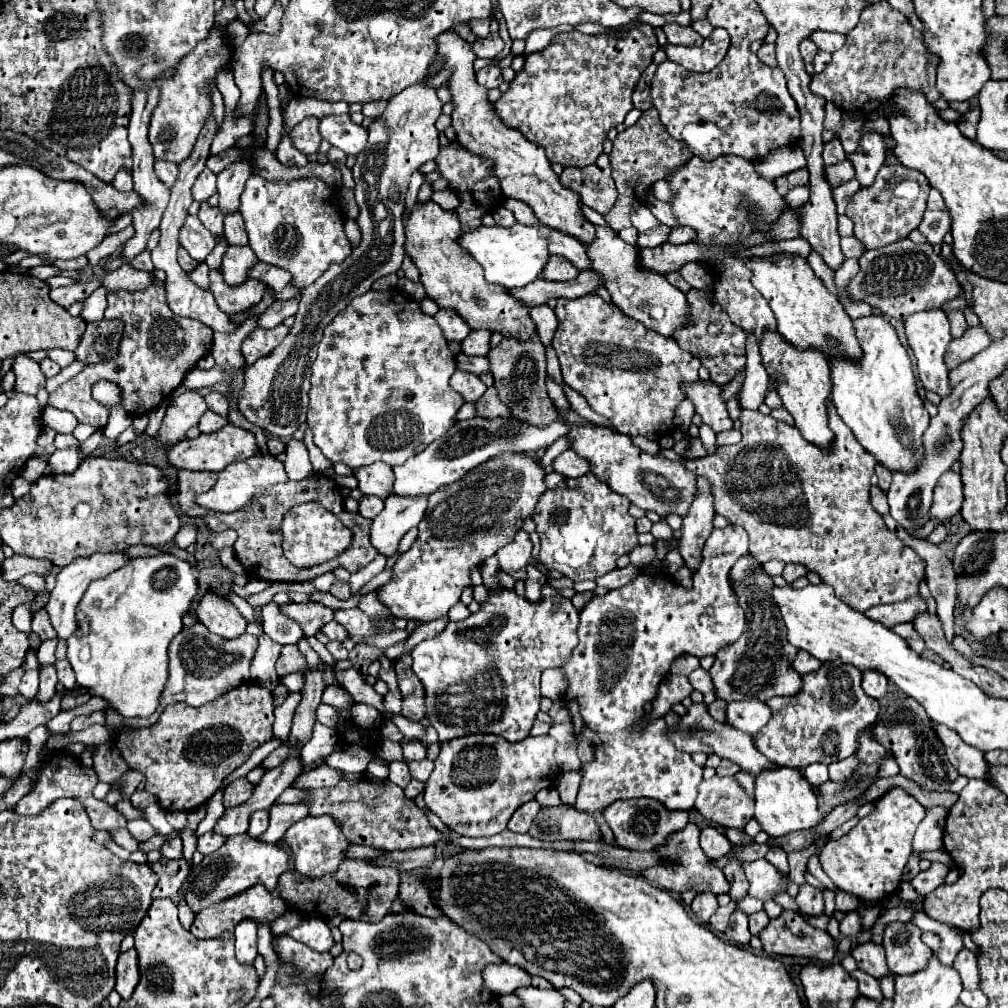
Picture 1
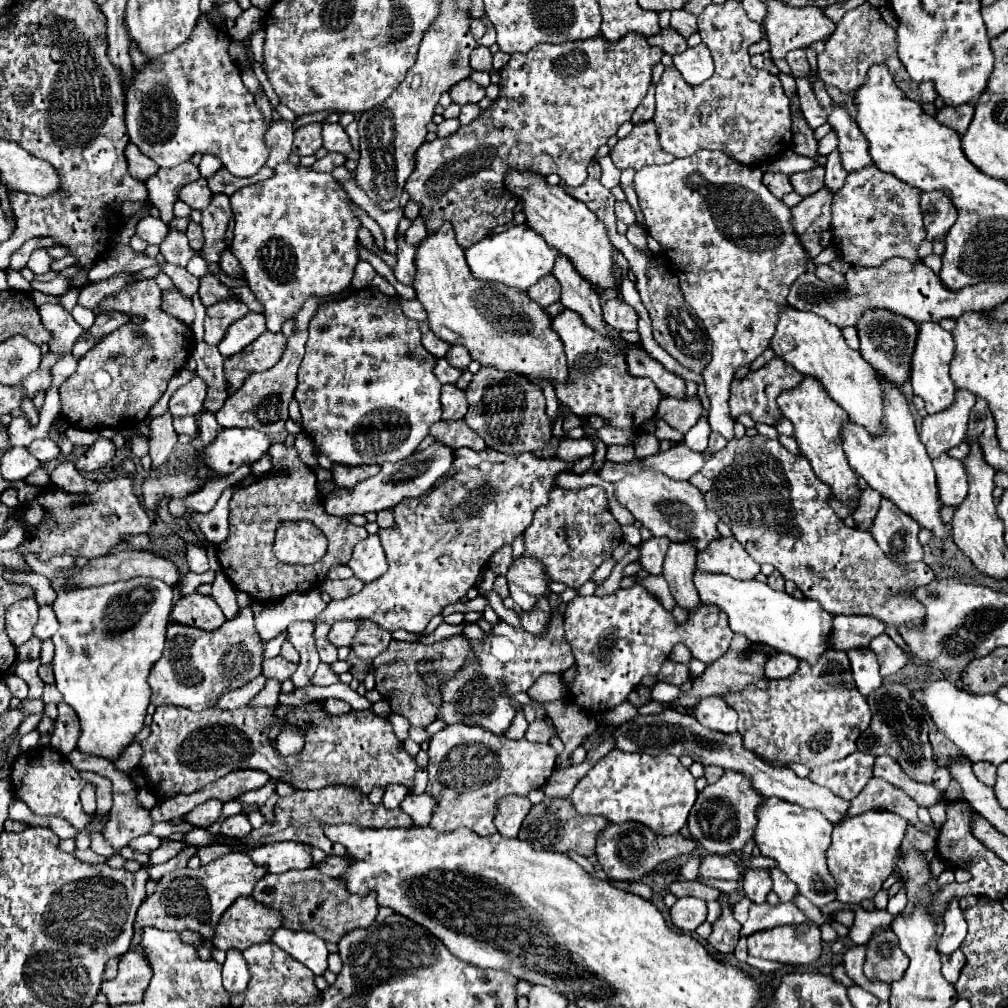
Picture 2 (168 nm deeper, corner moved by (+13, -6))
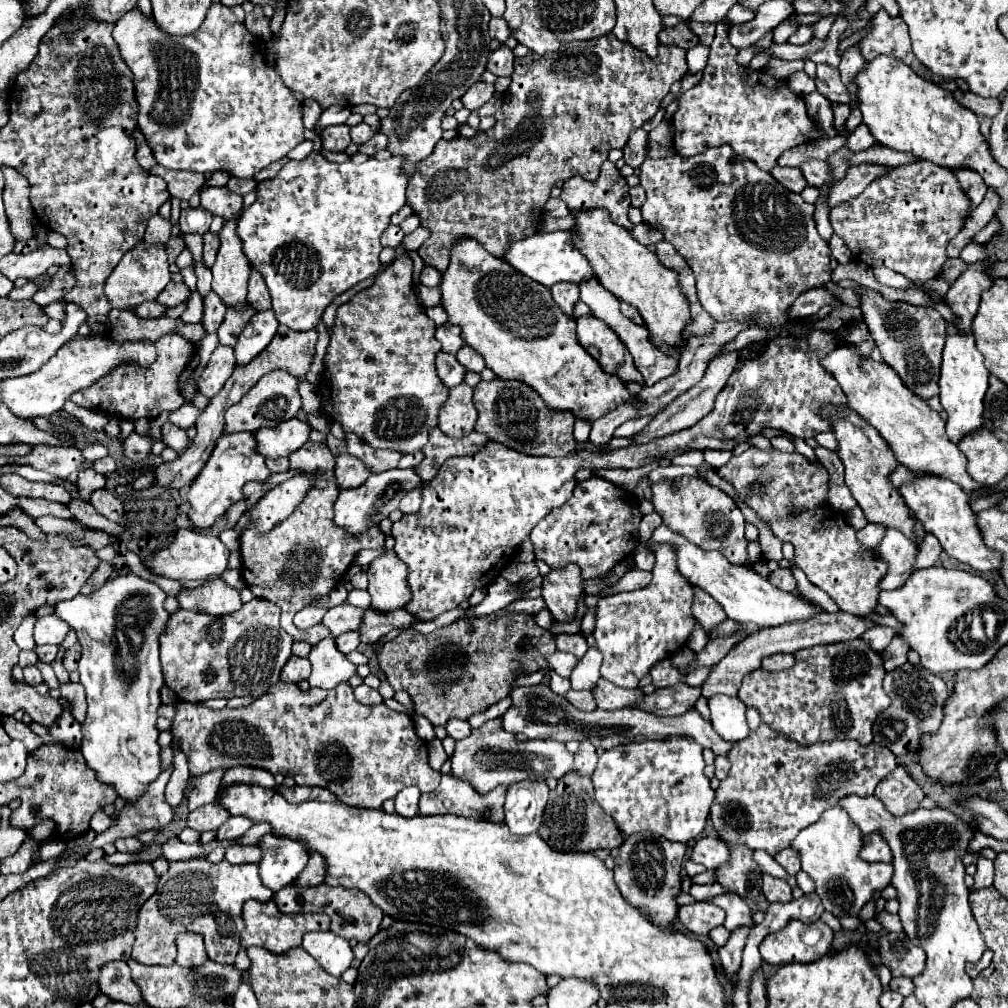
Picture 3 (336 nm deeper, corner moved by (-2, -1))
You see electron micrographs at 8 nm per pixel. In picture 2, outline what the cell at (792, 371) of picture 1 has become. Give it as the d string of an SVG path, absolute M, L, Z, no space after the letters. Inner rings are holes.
M804 376L804 380L798 386L782 390L776 402L784 418L788 418L794 424L794 440L798 442L798 450L808 458L814 474L832 488L832 494L838 500L852 500L856 506L856 500L860 496L858 474L848 466L840 444L840 426L844 420L848 420L848 414L826 394L820 380L812 376Z

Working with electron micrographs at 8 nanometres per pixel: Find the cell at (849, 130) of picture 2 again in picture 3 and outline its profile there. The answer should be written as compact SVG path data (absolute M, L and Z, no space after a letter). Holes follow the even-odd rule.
M855 45L849 47L849 49L841 55L839 71L841 71L841 79L843 79L843 83L845 83L845 85L849 87L849 91L851 91L851 97L853 97L851 105L857 103L857 97L855 97L855 85L853 85L853 75L857 75L857 73L863 69L863 65L865 65L865 59L863 59L859 47L855 47Z

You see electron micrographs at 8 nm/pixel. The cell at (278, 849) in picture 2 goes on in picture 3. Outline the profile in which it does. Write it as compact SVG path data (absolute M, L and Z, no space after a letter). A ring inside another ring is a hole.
M265 835L259 845L263 849L259 875L263 885L273 893L291 885L309 861L307 855L303 855L303 847L299 847L297 843L279 843L279 855L267 851L269 845L275 847L275 839L271 839L271 835Z

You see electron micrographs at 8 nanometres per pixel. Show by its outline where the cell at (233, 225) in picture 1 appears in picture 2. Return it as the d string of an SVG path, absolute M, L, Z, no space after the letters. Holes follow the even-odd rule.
M226 248L220 254L220 268L222 268L222 272L226 272L228 276L234 276L234 278L238 278L238 276L244 274L242 268L240 268L240 264L238 264L238 260L236 260L236 256L232 254L230 248Z

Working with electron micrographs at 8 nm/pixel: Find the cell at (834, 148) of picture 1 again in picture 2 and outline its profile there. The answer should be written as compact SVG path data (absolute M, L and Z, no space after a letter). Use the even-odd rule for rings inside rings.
M794 118L792 122L792 150L800 156L808 156L816 160L820 166L826 166L826 158L818 152L818 142L812 136L812 130L808 128L804 118Z

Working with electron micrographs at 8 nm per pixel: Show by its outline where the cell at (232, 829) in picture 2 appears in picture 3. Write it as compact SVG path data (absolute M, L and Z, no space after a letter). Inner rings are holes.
M229 817L229 819L217 829L215 839L217 839L217 841L223 841L223 839L237 839L237 837L241 837L249 827L251 827L251 823L247 823L247 819Z

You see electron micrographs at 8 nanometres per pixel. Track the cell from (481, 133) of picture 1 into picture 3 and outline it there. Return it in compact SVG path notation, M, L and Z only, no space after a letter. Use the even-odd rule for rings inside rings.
M585 211L583 215L575 217L577 217L577 227L573 229L577 233L575 245L579 247L579 251L583 251L583 255L595 269L597 281L607 291L611 291L619 301L625 301L639 309L649 329L649 339L659 351L667 355L673 351L681 351L687 343L683 331L691 323L691 311L689 311L689 299L679 287L677 273L661 265L657 255L639 241L635 241L627 229L611 223L607 211Z

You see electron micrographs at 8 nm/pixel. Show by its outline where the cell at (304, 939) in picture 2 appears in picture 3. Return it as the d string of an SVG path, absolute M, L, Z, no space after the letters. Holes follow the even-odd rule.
M317 931L305 933L303 949L331 975L339 977L345 969L351 967L355 955L347 939L331 933L331 931Z

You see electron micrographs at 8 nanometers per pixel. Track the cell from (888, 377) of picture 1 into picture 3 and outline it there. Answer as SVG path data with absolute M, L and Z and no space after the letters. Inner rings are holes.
M925 475L925 477L915 477L911 485L901 485L899 491L907 507L923 523L925 533L933 533L949 557L969 565L975 571L995 571L995 573L1001 571L1003 557L999 551L989 549L985 545L977 525L977 515L969 507L969 495L963 493L959 485L951 483L949 479Z

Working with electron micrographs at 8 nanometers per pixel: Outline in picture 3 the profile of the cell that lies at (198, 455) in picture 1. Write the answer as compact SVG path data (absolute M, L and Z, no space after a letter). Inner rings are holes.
M297 417L279 423L279 427L271 429L259 429L255 433L257 447L263 457L277 459L277 457L287 457L299 447L303 447L309 441L311 425L307 421L301 421Z

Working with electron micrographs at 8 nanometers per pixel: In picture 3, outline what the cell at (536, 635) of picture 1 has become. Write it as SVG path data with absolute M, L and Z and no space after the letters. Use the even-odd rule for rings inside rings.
M557 651L555 655L551 655L551 657L547 659L547 663L549 663L549 667L551 667L557 675L561 675L561 677L569 677L571 671L573 671L573 667L577 665L577 657L571 655L571 653Z

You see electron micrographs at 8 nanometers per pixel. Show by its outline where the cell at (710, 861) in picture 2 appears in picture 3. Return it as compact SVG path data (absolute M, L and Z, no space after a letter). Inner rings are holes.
M701 837L691 845L687 857L707 869L715 869L727 861L727 845L717 837Z

